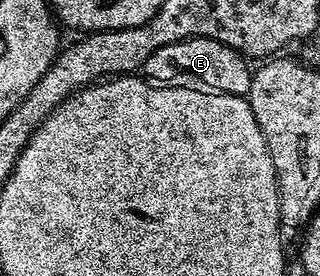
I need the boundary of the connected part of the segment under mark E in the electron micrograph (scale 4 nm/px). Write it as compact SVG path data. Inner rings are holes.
M189 37L153 50L142 66L146 79L172 88L192 88L246 97L253 68L246 56L213 38Z

